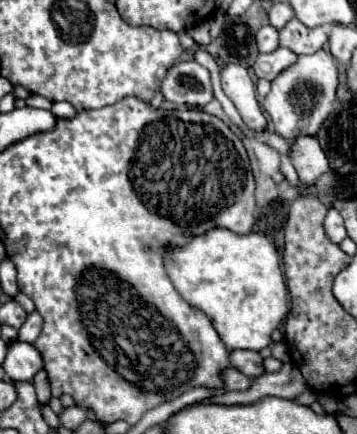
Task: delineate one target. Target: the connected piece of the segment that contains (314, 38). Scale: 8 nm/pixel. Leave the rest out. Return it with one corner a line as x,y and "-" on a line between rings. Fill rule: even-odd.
297,18
289,20
289,24
279,32
279,44
289,48
297,56
301,54
315,54
327,44
327,34
321,26
307,28

